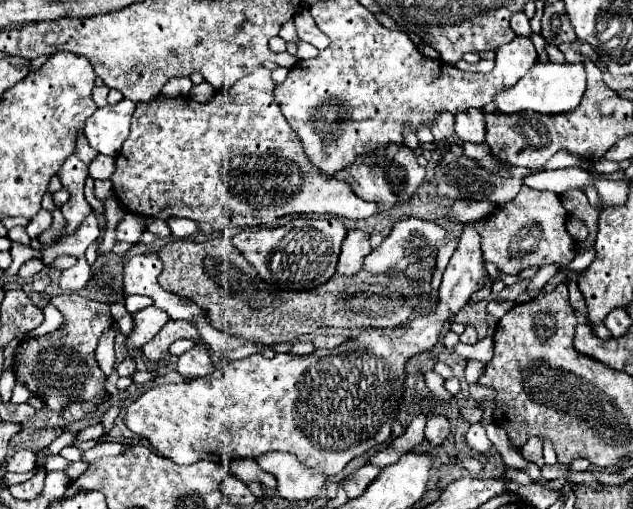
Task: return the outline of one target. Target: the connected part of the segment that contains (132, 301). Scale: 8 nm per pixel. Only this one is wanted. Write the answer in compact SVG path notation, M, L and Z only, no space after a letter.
M128 295L126 297L126 309L130 313L136 313L136 311L144 309L144 301L148 301L148 297L144 297L144 295Z

